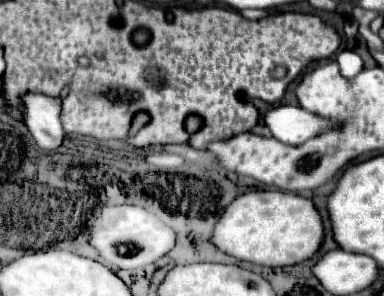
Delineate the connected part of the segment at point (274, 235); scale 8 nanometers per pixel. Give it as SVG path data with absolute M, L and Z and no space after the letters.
M253 190L237 196L223 218L215 224L211 238L217 250L237 260L261 266L289 266L309 260L323 242L323 222L313 202L279 190Z

